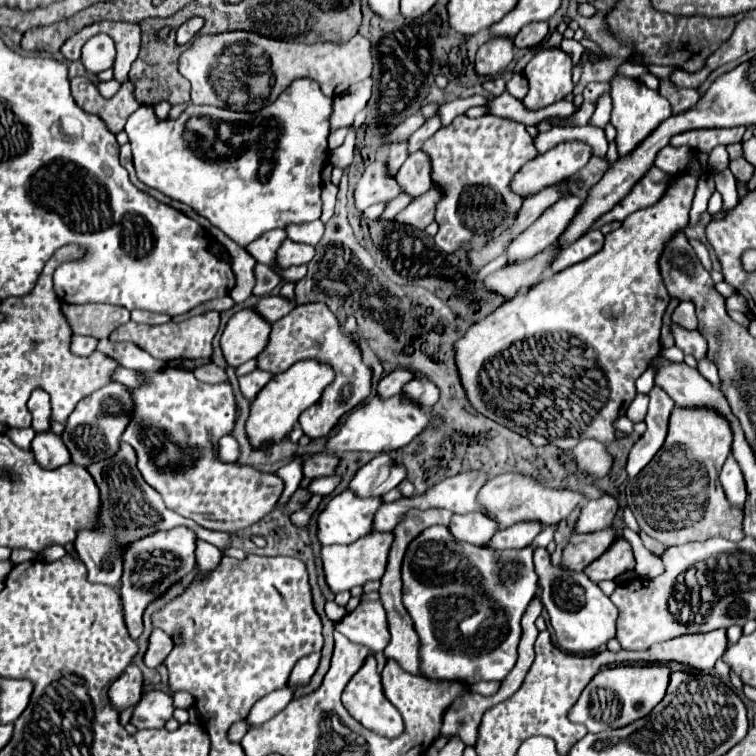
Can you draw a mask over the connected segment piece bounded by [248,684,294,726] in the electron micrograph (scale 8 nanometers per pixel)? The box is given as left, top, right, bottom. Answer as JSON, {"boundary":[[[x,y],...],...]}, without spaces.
{"boundary":[[[288,684],[286,688],[280,688],[278,692],[270,692],[266,694],[262,700],[258,700],[258,704],[254,704],[254,708],[248,714],[248,724],[264,724],[266,720],[270,720],[274,714],[278,714],[280,710],[284,710],[288,706],[288,702],[294,698],[294,688]]]}

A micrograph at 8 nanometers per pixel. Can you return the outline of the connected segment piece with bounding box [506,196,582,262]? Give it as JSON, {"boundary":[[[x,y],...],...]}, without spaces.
{"boundary":[[[566,196],[558,200],[554,206],[550,206],[530,228],[526,228],[522,234],[514,238],[514,242],[506,250],[510,262],[528,260],[530,256],[542,252],[542,248],[554,244],[570,226],[580,206],[582,206],[582,198],[578,196]]]}

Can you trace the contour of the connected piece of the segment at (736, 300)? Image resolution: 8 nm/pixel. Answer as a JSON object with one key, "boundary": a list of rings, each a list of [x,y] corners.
{"boundary":[[[732,294],[728,300],[726,300],[726,308],[728,310],[740,310],[740,312],[746,312],[746,298],[742,294]]]}

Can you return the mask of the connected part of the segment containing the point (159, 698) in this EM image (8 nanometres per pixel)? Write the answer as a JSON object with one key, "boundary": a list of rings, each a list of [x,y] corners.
{"boundary":[[[152,690],[146,692],[142,696],[142,700],[138,702],[134,716],[132,716],[132,724],[142,730],[142,728],[162,728],[174,712],[174,704],[172,698],[160,690]]]}

